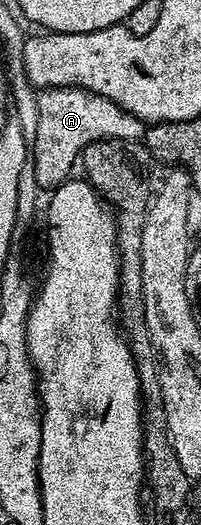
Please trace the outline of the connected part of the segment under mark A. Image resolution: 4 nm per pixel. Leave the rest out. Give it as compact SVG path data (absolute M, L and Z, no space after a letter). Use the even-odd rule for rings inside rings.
M50 87L39 92L40 112L38 113L37 135L32 139L30 158L34 161L34 177L37 188L55 189L68 182L73 174L72 166L77 166L84 150L99 139L134 139L139 140L145 134L146 124L122 109L114 101L85 91L82 87Z

